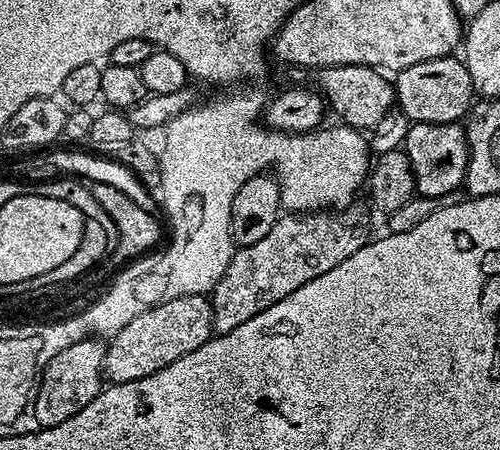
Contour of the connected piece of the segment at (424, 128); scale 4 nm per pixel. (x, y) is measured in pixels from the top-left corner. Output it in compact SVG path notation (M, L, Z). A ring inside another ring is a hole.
M411 122L401 149L413 164L415 193L423 198L443 198L464 185L467 176L467 131L459 122Z

